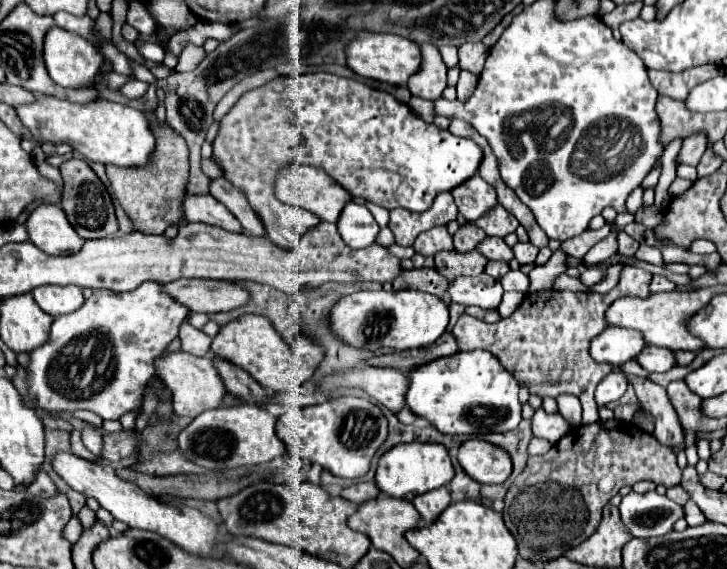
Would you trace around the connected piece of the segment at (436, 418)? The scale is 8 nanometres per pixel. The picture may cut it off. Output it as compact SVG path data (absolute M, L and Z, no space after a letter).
M486 350L456 352L452 356L436 358L406 372L408 390L406 406L436 426L442 434L486 434L514 430L520 416L518 382L502 368L500 360Z

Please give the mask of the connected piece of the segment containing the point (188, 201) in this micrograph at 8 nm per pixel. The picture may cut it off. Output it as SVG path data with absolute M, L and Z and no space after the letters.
M184 194L182 200L182 212L186 222L204 222L204 224L214 224L222 226L230 232L242 232L240 222L226 210L224 204L220 204L214 196L210 194Z

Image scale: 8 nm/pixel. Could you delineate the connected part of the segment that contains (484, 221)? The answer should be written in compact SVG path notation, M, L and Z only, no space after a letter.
M496 204L482 218L478 218L476 224L488 236L506 236L506 234L510 234L510 232L514 232L518 228L518 220L510 212L506 212L500 204Z

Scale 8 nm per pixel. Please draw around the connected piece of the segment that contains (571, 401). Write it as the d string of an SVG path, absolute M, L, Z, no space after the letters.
M560 394L556 400L558 400L558 412L570 422L570 426L580 426L582 424L582 406L580 406L578 396Z

